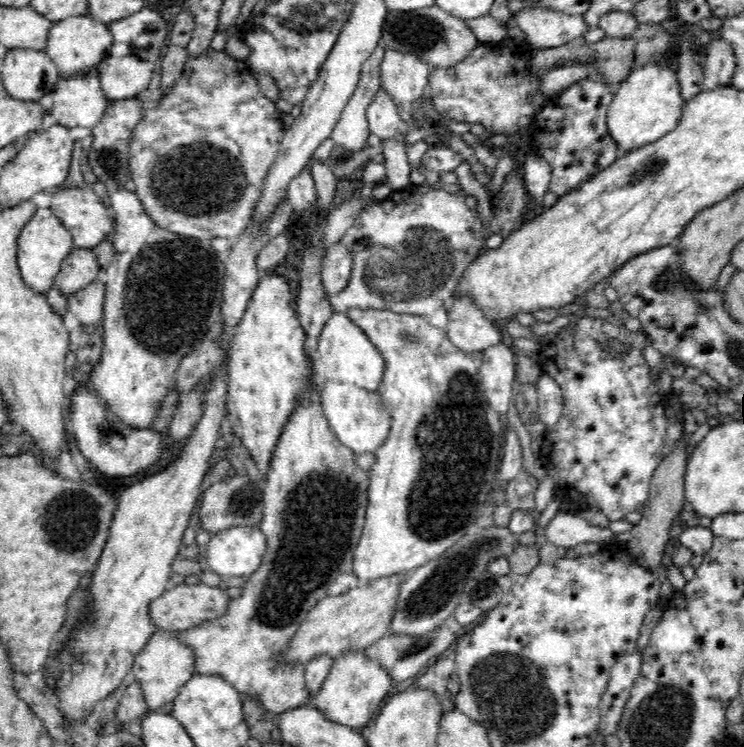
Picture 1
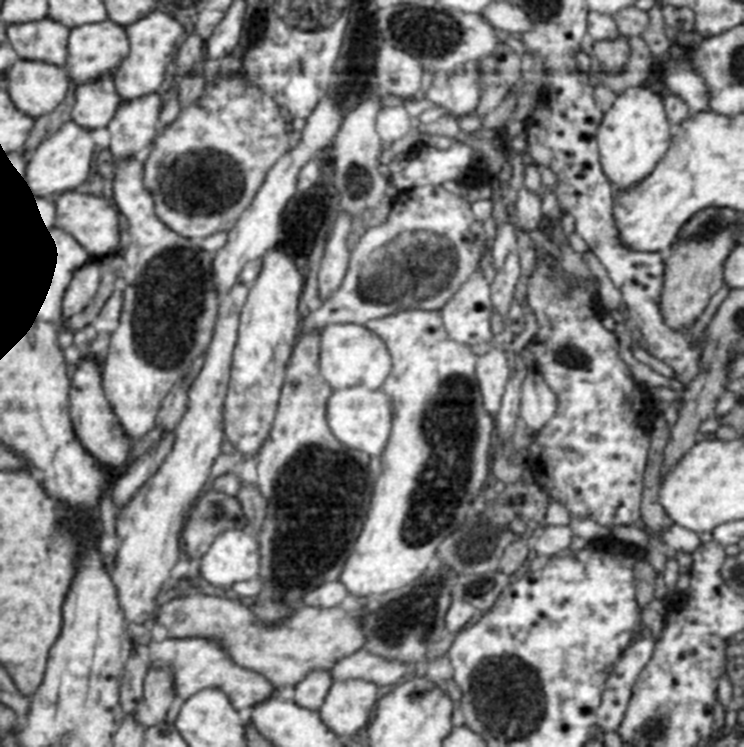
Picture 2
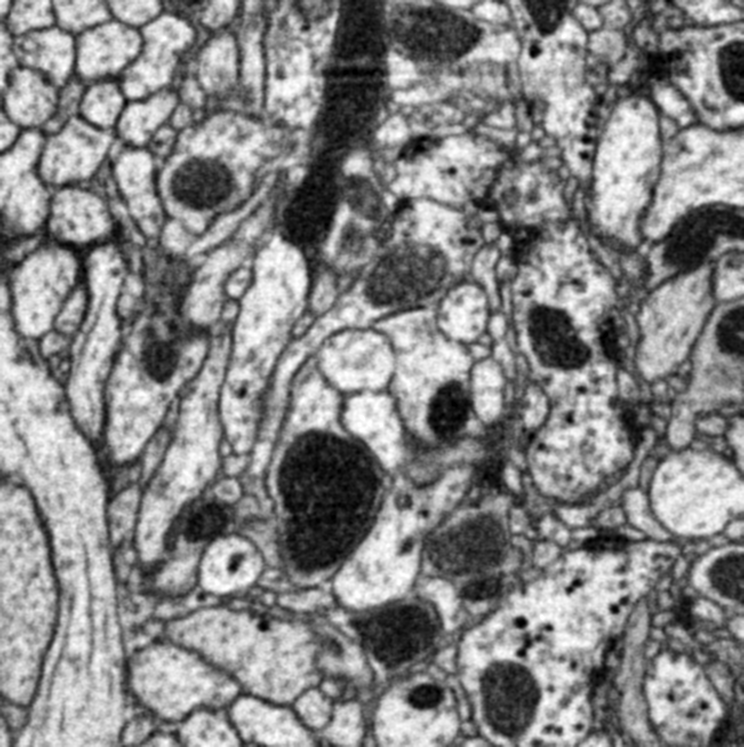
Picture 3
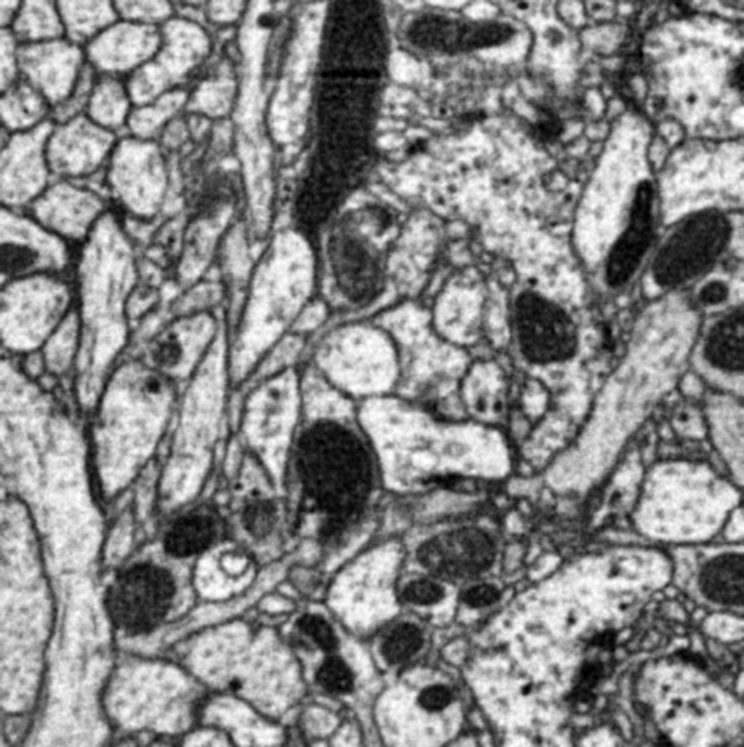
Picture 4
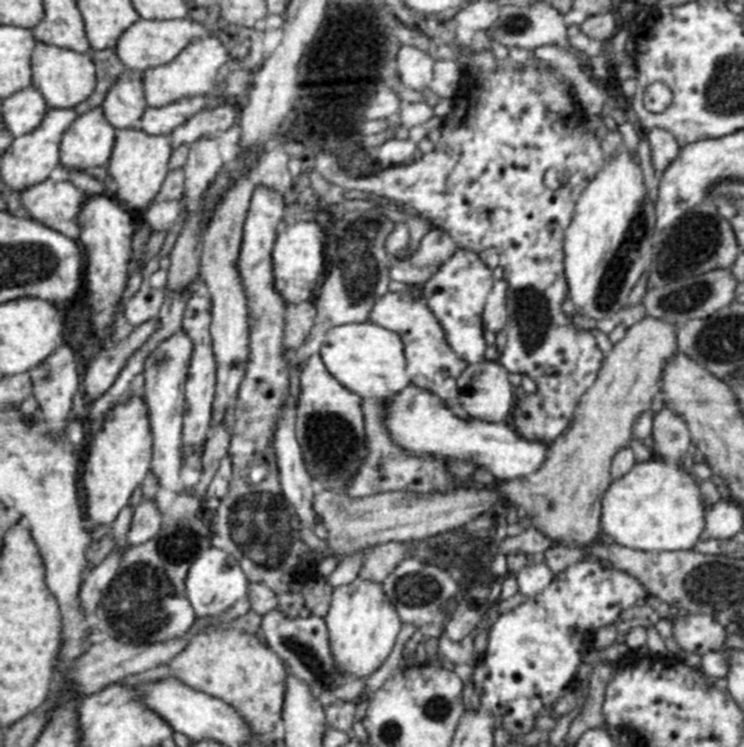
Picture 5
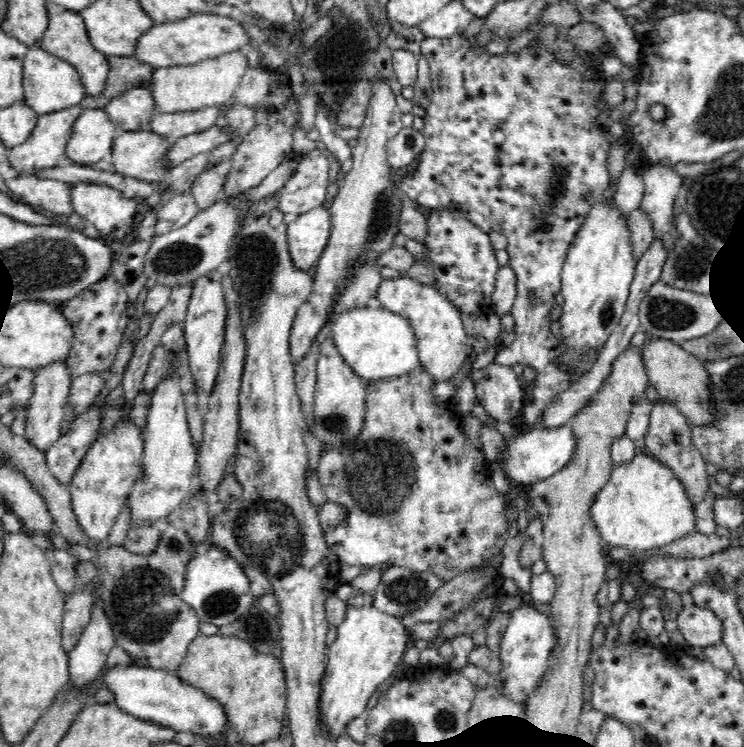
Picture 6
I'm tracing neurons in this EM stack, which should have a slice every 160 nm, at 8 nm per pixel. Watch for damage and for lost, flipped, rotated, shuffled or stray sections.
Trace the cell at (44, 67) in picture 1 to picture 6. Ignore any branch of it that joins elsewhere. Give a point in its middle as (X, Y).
(14, 123)

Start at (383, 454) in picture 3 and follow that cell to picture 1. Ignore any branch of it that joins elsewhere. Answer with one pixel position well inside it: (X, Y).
(356, 416)

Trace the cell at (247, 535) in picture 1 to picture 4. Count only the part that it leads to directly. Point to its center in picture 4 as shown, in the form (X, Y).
(211, 584)

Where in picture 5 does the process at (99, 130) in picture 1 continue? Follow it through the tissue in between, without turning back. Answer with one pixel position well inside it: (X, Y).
(167, 120)

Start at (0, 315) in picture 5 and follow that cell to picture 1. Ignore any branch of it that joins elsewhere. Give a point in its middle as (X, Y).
(44, 243)

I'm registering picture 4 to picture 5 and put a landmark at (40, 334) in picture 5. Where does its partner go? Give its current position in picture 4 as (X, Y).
(44, 329)

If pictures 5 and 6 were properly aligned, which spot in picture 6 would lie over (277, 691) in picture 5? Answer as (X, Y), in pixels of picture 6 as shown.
(287, 682)

